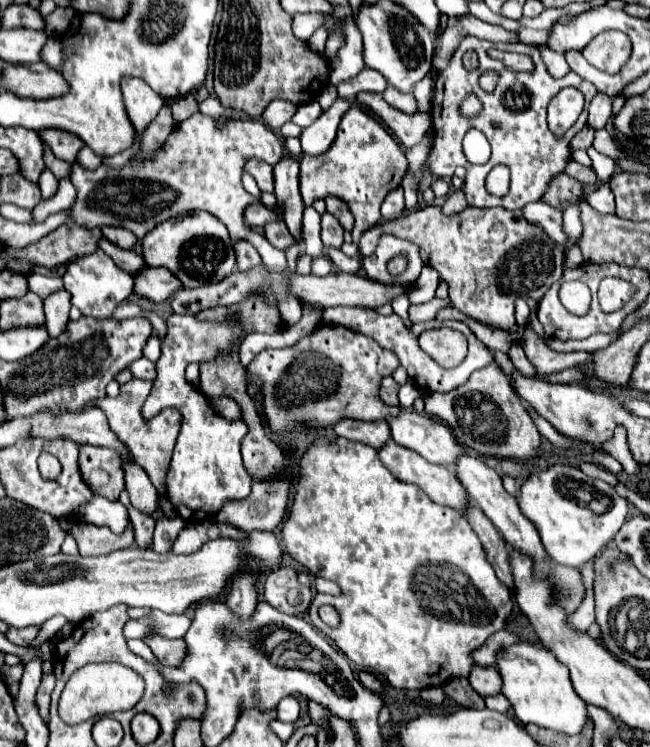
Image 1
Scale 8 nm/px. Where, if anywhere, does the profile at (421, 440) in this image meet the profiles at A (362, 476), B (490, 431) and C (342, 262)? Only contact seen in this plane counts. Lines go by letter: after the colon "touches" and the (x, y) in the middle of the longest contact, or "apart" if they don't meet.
A: apart
B: touches (450, 428)
C: apart

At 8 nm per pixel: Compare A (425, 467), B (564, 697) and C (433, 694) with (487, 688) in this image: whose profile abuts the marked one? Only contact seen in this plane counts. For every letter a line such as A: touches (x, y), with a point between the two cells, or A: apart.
A: apart
B: touches (500, 677)
C: apart

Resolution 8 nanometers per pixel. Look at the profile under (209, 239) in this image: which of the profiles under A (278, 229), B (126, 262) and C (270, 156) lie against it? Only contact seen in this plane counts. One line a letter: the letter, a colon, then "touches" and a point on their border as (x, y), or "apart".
A: apart
B: touches (143, 259)
C: touches (193, 212)

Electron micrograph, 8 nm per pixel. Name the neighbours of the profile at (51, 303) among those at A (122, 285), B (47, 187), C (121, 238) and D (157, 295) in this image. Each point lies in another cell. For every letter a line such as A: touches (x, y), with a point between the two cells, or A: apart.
A: touches (70, 294)
B: apart
C: apart
D: apart

